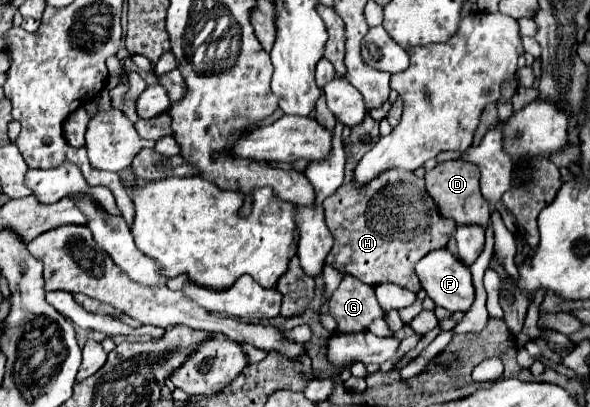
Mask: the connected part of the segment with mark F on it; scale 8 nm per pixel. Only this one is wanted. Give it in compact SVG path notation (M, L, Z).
M447 247L429 251L419 263L415 265L415 273L421 281L421 287L427 291L427 295L435 301L435 305L445 307L449 313L455 311L467 311L475 299L473 283L471 283L471 271L455 257L449 253Z

